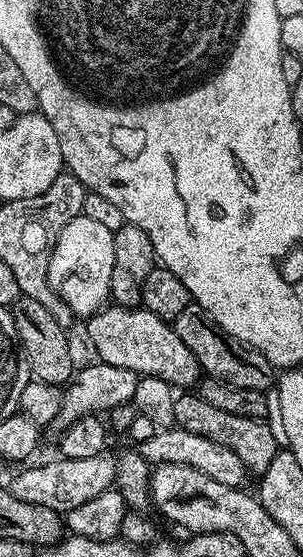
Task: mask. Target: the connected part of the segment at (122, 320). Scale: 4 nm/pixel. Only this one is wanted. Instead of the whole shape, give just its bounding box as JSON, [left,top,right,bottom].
[85,304,203,387]

